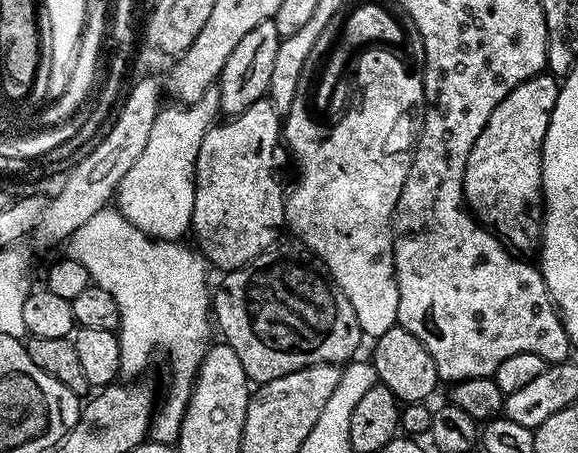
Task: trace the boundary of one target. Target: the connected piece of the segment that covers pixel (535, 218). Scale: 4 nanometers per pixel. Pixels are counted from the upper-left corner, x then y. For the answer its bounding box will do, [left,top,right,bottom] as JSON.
[464,72,558,250]

